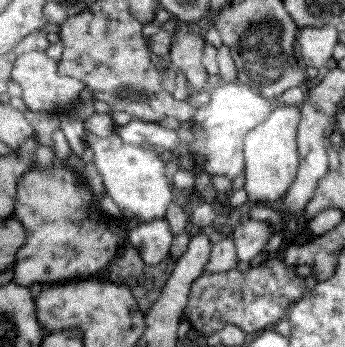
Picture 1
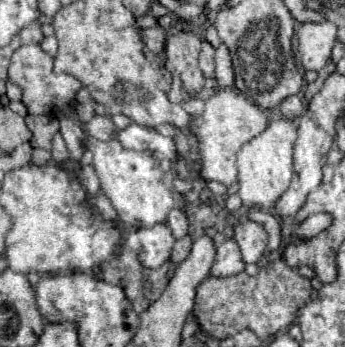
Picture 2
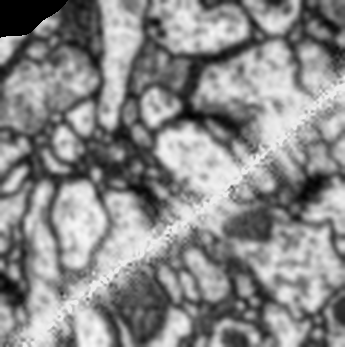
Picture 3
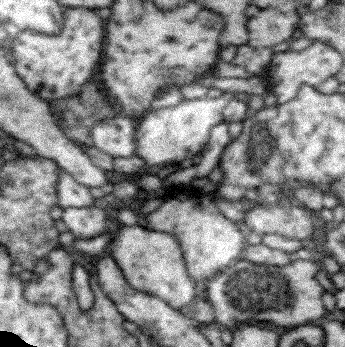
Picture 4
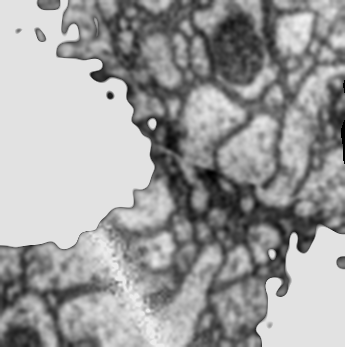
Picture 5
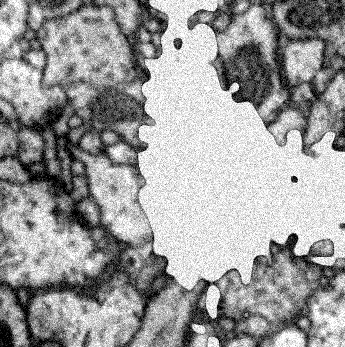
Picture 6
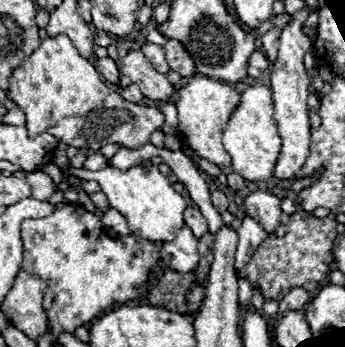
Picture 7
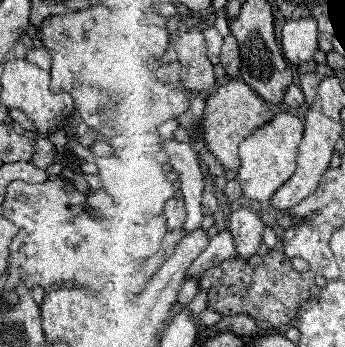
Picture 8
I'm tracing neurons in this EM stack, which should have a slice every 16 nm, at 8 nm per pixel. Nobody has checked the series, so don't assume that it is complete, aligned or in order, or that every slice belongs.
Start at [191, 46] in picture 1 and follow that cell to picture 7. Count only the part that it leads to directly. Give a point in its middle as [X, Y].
[155, 85]

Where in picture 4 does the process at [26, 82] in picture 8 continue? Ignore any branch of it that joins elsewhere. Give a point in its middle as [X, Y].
[287, 71]

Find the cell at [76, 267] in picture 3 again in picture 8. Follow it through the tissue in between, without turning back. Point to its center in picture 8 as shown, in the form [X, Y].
[269, 159]

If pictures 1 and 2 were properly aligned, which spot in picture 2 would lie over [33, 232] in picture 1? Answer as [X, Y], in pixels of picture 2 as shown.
[17, 217]

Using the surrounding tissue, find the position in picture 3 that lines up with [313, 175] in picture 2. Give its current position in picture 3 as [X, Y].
[30, 228]

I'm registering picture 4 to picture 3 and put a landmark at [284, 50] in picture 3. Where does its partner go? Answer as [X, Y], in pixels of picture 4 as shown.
[129, 2]

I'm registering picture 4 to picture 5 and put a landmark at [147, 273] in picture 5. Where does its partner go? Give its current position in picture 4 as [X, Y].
[92, 121]

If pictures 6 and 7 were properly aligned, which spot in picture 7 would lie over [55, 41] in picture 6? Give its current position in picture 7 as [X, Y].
[28, 91]

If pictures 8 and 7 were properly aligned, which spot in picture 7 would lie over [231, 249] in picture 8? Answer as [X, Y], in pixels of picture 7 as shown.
[259, 232]

